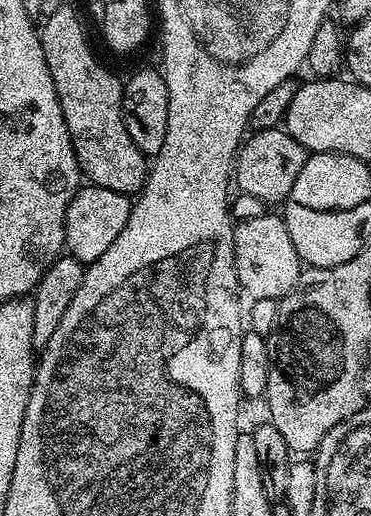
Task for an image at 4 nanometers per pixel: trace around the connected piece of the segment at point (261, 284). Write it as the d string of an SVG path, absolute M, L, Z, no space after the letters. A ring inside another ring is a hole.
M273 212L256 216L256 220L244 220L234 227L234 267L238 285L250 293L251 299L286 297L302 275L304 263L288 236L285 217L278 218Z

